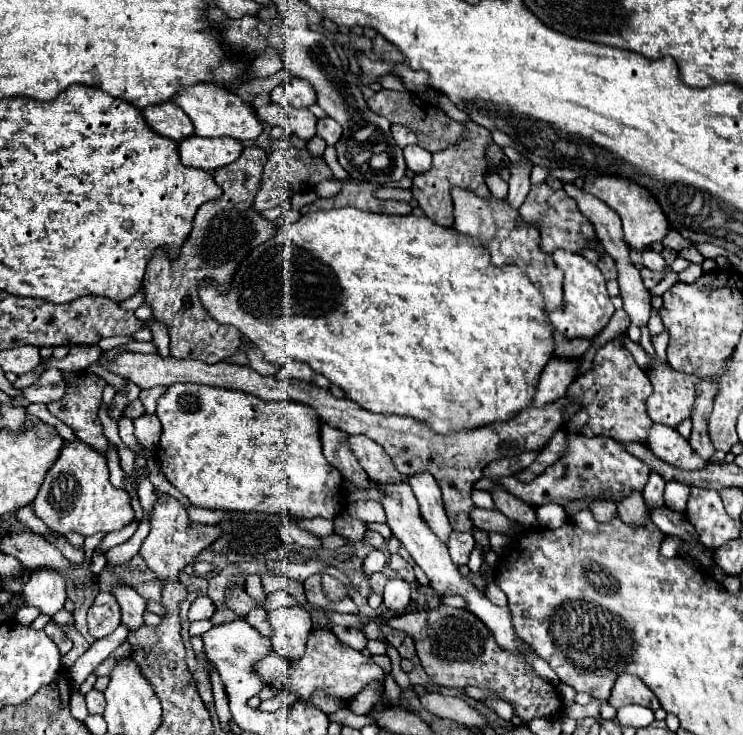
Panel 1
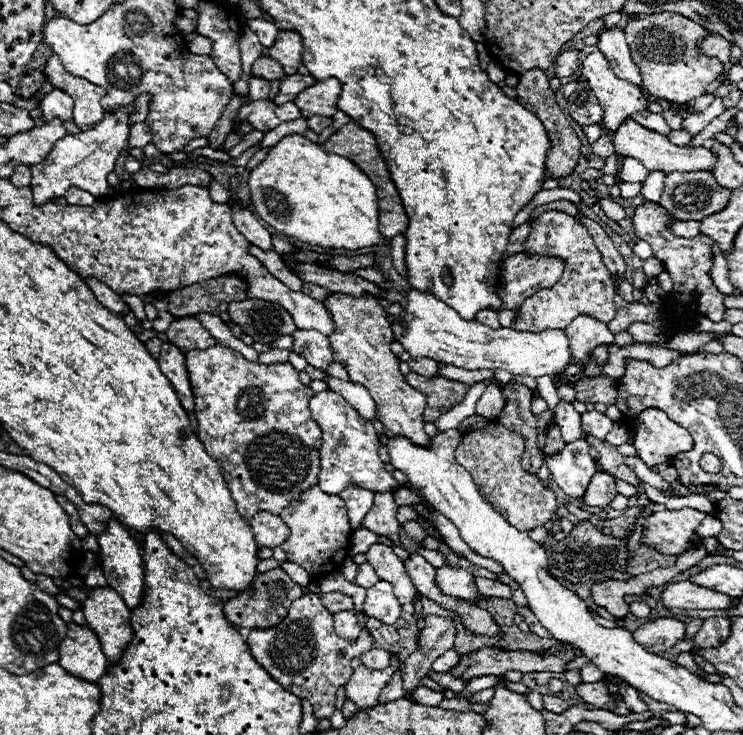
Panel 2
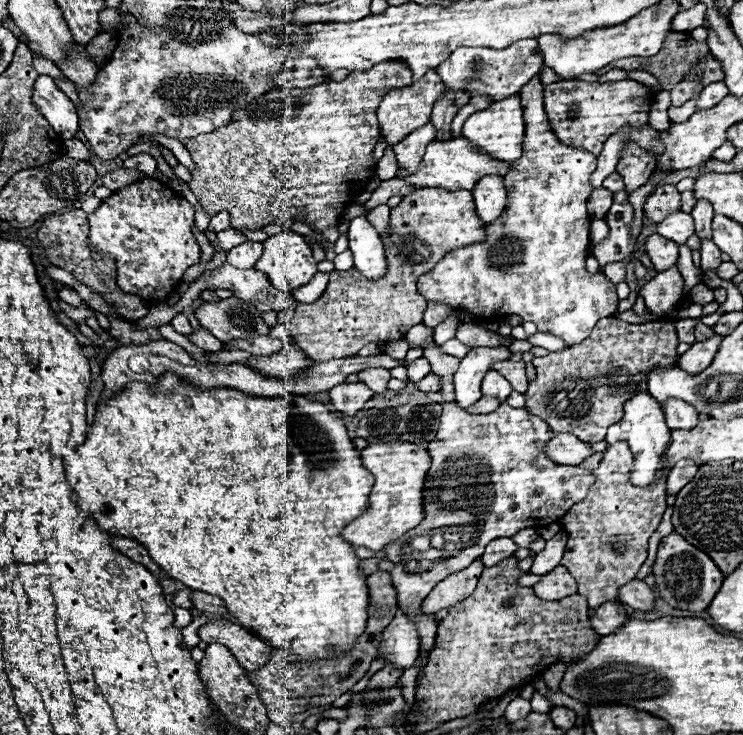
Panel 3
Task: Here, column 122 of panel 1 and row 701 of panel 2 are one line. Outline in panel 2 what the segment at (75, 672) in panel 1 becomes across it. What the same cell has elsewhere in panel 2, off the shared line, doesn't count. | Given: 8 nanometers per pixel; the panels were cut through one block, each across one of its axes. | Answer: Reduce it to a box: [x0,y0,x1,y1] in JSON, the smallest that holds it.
[616,680,646,712]

